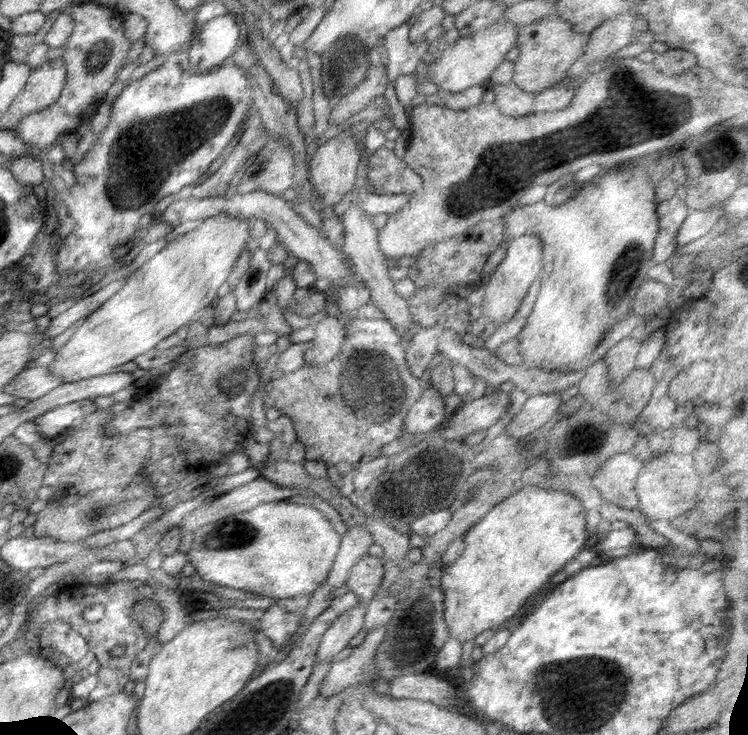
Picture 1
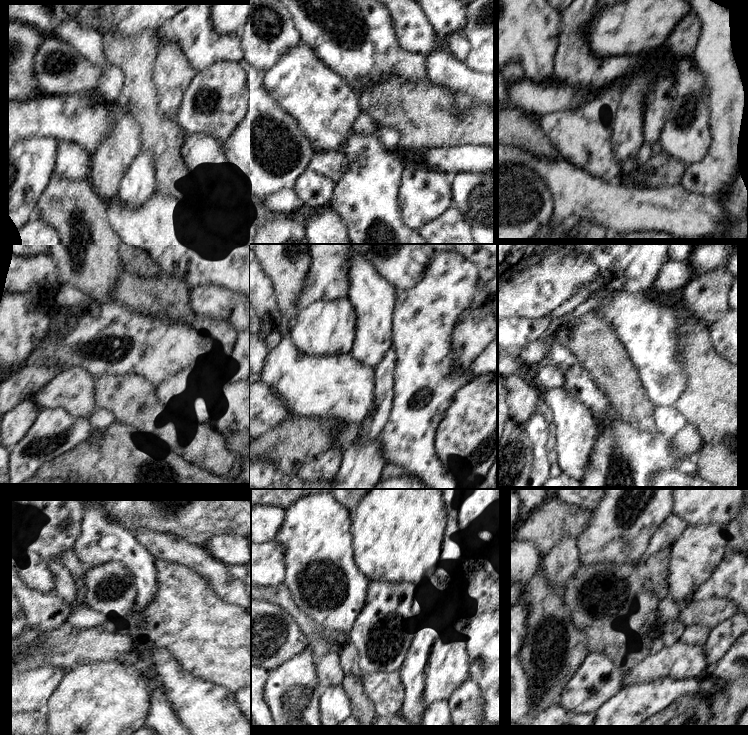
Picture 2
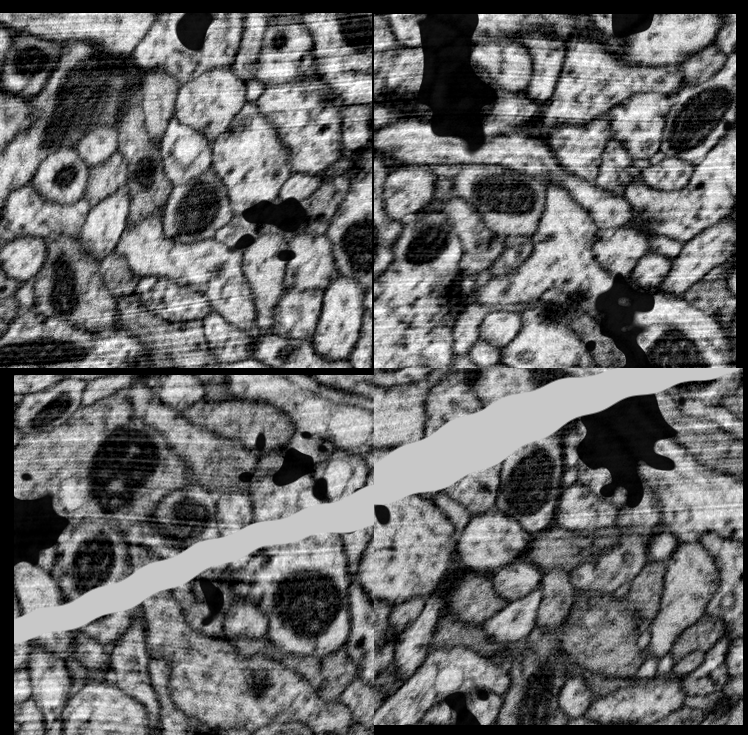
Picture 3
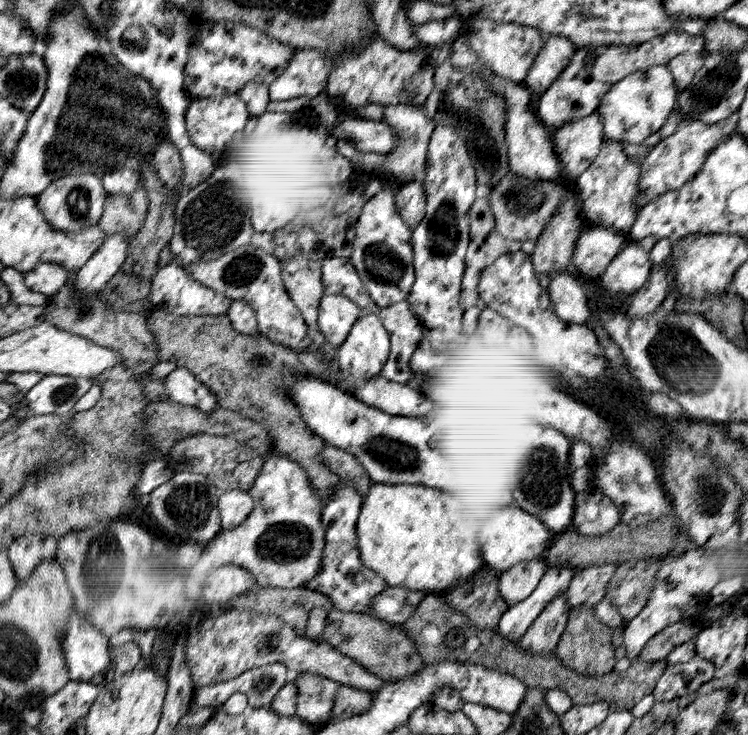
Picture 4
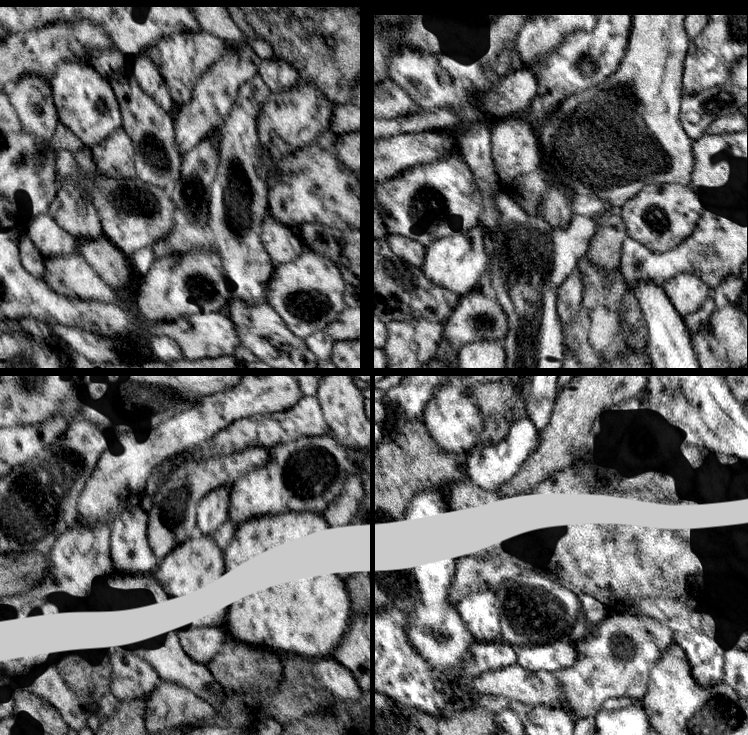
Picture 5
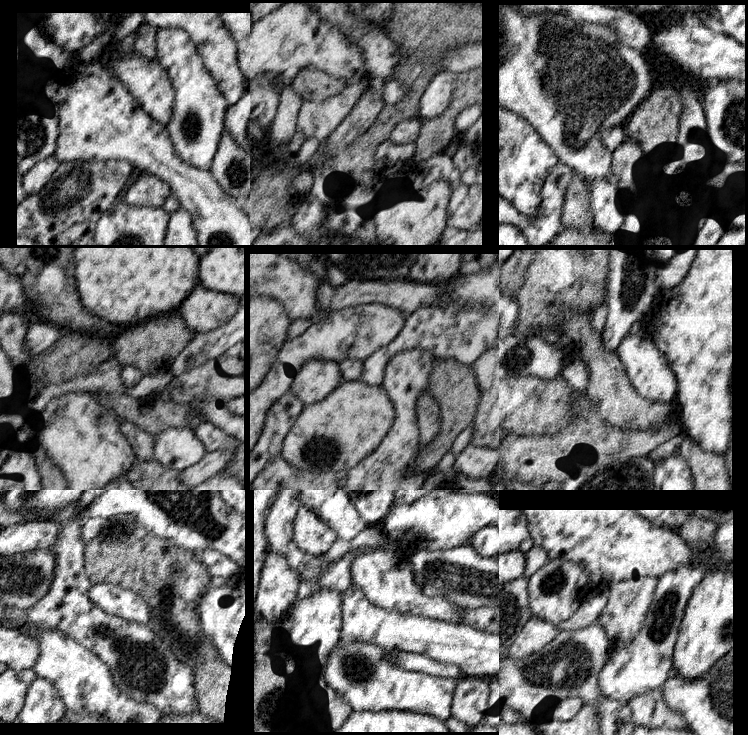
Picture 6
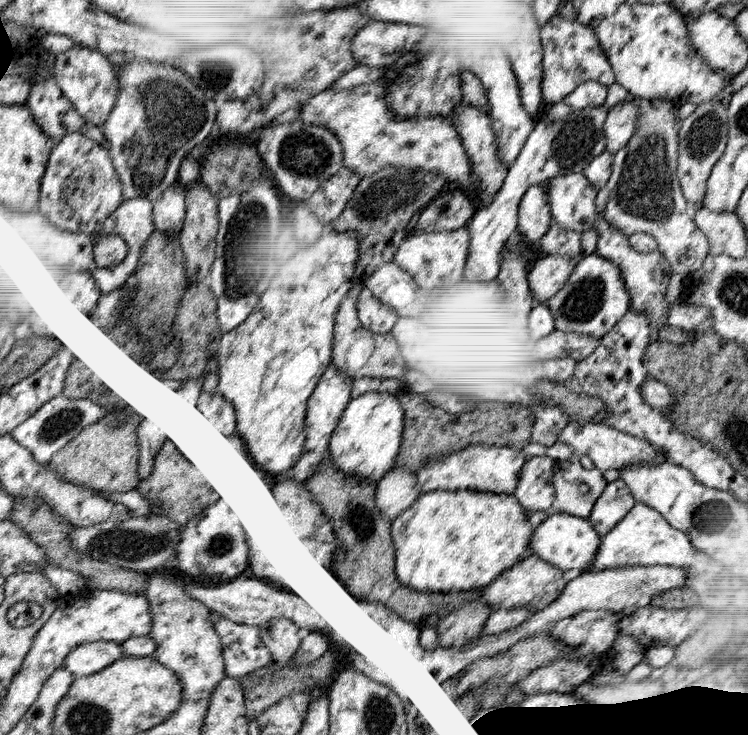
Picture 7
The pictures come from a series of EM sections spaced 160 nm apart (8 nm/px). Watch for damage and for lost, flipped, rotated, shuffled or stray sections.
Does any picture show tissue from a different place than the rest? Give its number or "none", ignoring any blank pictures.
1

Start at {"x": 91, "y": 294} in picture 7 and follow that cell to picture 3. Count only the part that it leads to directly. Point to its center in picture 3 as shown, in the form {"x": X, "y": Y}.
{"x": 23, "y": 258}

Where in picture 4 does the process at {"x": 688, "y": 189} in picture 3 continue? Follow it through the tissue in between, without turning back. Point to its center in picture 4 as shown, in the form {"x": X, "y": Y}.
{"x": 729, "y": 194}

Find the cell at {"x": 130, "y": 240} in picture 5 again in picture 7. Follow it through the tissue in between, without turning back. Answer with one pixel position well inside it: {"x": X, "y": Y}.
{"x": 647, "y": 199}

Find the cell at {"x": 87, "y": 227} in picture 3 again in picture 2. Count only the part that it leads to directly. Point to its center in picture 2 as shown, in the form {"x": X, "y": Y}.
{"x": 139, "y": 184}

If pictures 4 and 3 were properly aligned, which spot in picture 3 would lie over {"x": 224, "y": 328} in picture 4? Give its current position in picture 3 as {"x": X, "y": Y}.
{"x": 200, "y": 330}

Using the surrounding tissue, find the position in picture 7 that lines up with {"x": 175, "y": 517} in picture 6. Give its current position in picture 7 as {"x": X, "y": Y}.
{"x": 737, "y": 318}

